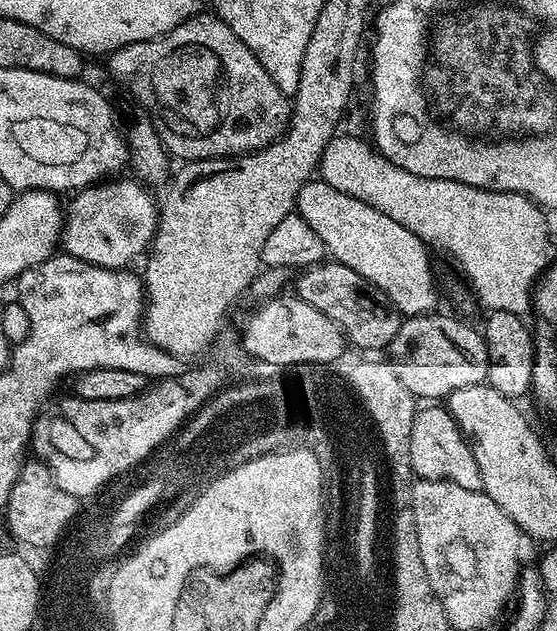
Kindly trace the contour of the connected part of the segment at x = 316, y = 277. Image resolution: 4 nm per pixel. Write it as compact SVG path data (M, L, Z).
M320 262L298 273L294 291L300 300L309 302L325 318L333 318L343 331L344 337L351 340L359 348L386 349L402 326L404 317L396 310L390 298L380 288L373 286L357 270L349 270L349 266L334 262Z

